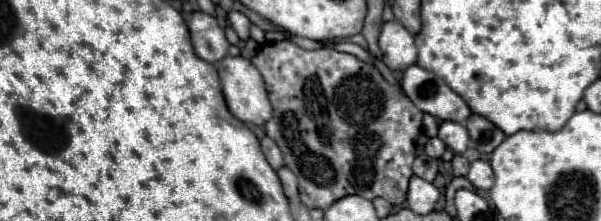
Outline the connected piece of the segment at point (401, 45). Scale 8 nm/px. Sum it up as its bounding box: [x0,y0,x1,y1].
[378,21,416,71]

